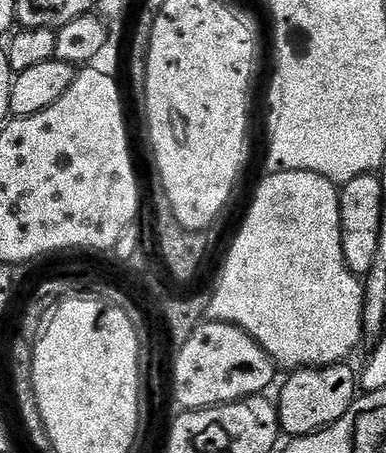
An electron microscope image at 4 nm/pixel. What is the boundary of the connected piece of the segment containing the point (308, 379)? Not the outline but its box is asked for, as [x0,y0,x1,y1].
[276,362,360,436]

